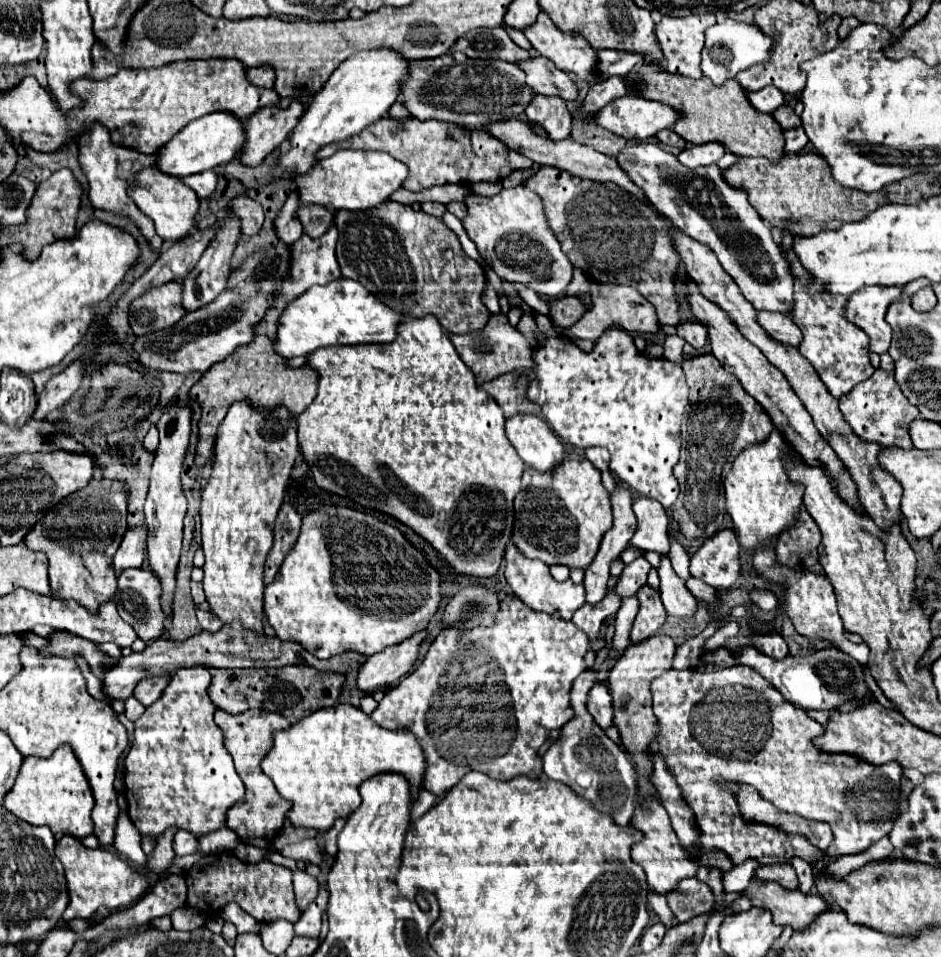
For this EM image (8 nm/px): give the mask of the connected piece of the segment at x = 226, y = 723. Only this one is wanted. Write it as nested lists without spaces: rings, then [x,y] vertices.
[[[217,709],[215,723],[223,731],[225,749],[231,753],[231,757],[235,761],[235,769],[237,769],[237,773],[247,789],[245,797],[241,801],[237,801],[227,811],[225,825],[231,831],[235,831],[243,843],[259,847],[259,849],[267,849],[267,847],[271,847],[275,835],[281,831],[281,827],[285,823],[285,815],[291,809],[291,801],[283,799],[277,793],[271,779],[267,779],[267,775],[261,771],[261,761],[265,759],[265,755],[273,747],[273,733],[285,731],[291,725],[291,721],[279,713],[271,713],[265,709],[249,709],[249,711],[239,713],[239,715],[229,715],[229,713]]]

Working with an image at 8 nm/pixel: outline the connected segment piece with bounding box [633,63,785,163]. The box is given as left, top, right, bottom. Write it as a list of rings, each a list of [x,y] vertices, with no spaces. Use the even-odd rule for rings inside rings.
[[[645,63],[633,81],[637,83],[639,95],[645,99],[655,99],[671,105],[673,109],[679,109],[681,113],[687,113],[687,117],[683,117],[683,121],[679,121],[673,131],[691,145],[717,141],[737,157],[767,157],[771,163],[777,163],[785,155],[781,125],[769,113],[753,109],[753,105],[747,103],[747,95],[743,95],[743,87],[739,87],[735,79],[725,81],[723,85],[713,85],[713,81],[707,77],[689,79]]]

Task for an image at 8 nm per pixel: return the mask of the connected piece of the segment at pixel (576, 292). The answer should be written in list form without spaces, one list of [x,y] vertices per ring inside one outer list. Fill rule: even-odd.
[[[575,269],[575,273],[573,273],[573,281],[571,281],[571,285],[567,287],[565,295],[585,299],[585,297],[589,297],[589,293],[591,293],[591,289],[589,289],[589,279],[587,279],[587,275],[585,275],[583,271]]]

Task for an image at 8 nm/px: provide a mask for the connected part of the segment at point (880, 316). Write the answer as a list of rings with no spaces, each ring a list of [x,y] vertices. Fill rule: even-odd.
[[[873,285],[849,297],[845,305],[845,319],[867,333],[871,353],[883,355],[889,349],[891,327],[885,321],[885,313],[897,297],[901,297],[901,289],[879,289]]]

